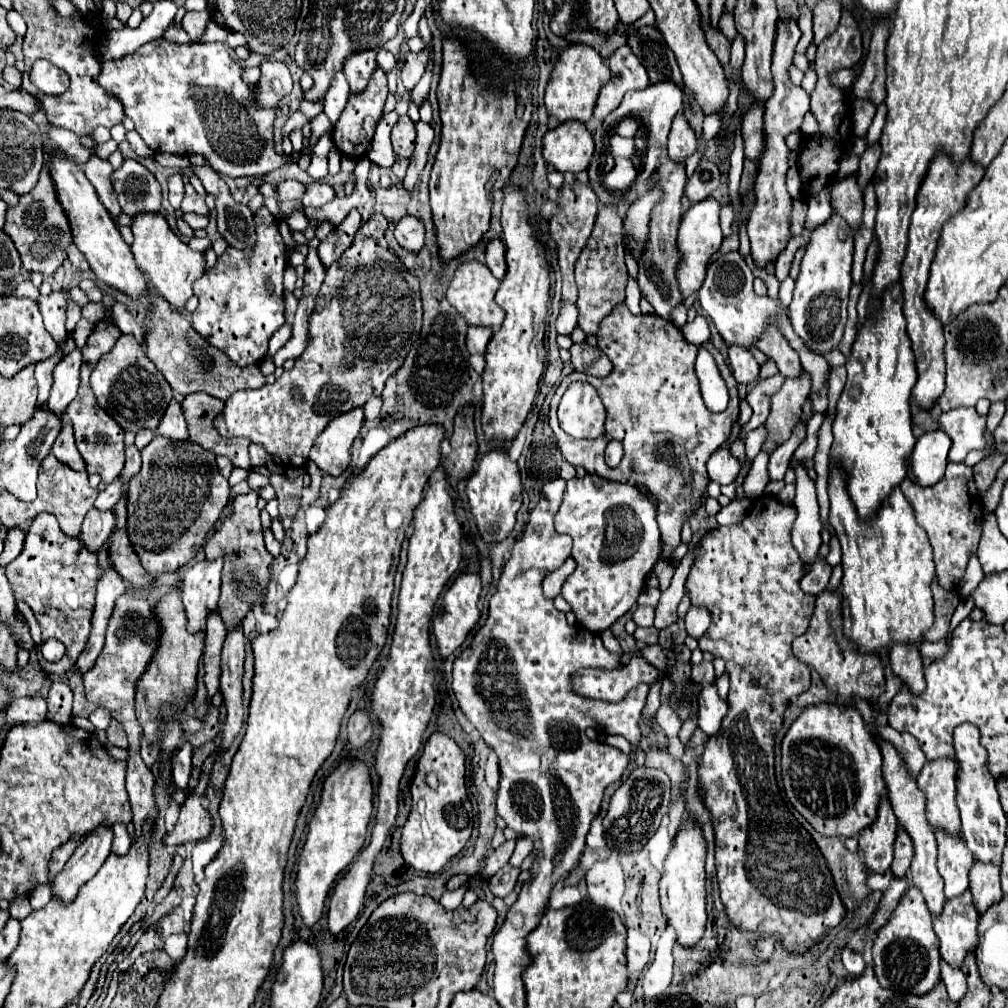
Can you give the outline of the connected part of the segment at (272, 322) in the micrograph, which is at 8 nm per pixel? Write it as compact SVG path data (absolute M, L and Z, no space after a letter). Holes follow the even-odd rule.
M262 206L256 212L256 234L258 242L252 252L240 252L232 246L226 248L226 252L218 258L216 266L210 268L196 284L194 284L194 294L198 296L200 304L192 314L192 326L194 330L204 336L212 346L220 348L224 354L228 354L234 362L246 366L246 364L258 364L268 350L268 340L272 334L284 324L284 286L282 286L282 276L288 266L286 258L286 244L278 232L278 220L268 212L266 206ZM266 280L272 282L274 290L266 290Z

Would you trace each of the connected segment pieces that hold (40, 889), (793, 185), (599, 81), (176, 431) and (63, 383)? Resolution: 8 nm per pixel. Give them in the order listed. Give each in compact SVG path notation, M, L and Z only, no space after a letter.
M50 882L46 886L36 886L30 894L30 904L34 910L44 908L50 902Z
M792 162L788 174L786 174L786 186L788 186L788 192L792 198L800 198L800 190L802 190L802 184L800 184L800 174L798 174L798 168L796 164Z
M574 44L560 54L560 58L550 74L550 80L546 86L546 98L544 98L546 108L560 122L568 122L568 120L588 122L592 118L600 88L608 80L610 80L610 70L608 70L608 64L604 62L604 58L588 44Z
M174 398L168 404L166 414L164 414L156 432L170 438L170 440L188 440L188 428L186 428L184 412L182 412L182 406L180 406L178 398Z
M72 350L54 370L54 386L50 390L50 398L46 402L46 408L56 414L56 416L64 416L66 406L76 398L78 392L78 370L80 370L80 350Z

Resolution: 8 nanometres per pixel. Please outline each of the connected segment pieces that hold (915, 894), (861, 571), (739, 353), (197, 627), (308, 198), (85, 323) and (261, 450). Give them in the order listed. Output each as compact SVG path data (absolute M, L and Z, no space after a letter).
M910 886L902 894L890 920L884 924L884 928L878 930L878 936L872 944L872 956L874 956L874 972L882 988L886 988L886 984L900 984L904 992L926 994L938 984L940 952L936 934L932 930L932 914L920 890L916 890L916 886Z
M840 474L828 476L828 496L830 524L834 526L842 546L842 610L846 636L854 644L858 644L862 652L882 652L884 648L890 648L892 642L922 642L922 634L934 622L934 602L930 590L930 582L934 578L934 560L928 536L924 528L916 524L914 510L904 498L900 486L896 486L890 498L884 500L884 506L880 506L880 514L876 514L872 522L860 522L860 518L856 518L856 510L852 510L848 494L844 494L844 478L840 478Z
M728 346L728 358L738 384L752 384L756 380L760 366L748 350L740 350L740 346Z
M222 560L194 562L184 572L182 604L188 616L190 632L204 632L204 622L212 610L218 612Z
M312 182L302 198L304 206L312 206L312 208L320 208L324 206L326 202L330 202L334 198L334 188L326 182Z
M81 318L72 332L72 337L75 341L76 347L82 349L85 346L88 336L91 334L92 330L93 328L90 322L85 318Z
M251 443L249 446L250 460L254 468L265 464L268 458L266 449L259 444Z

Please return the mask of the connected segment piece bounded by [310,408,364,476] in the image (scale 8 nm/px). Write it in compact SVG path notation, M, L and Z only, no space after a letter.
M362 408L350 410L334 418L326 430L316 438L310 460L330 476L340 476L350 466L350 448L356 436L360 434L364 422Z

